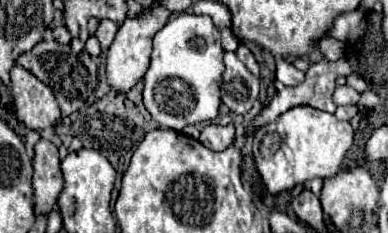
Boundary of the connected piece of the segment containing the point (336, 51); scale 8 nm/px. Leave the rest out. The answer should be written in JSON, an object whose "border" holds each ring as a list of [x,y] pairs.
{"border":[[[326,37],[320,40],[319,49],[329,61],[336,61],[345,54],[346,45],[334,38]]]}

